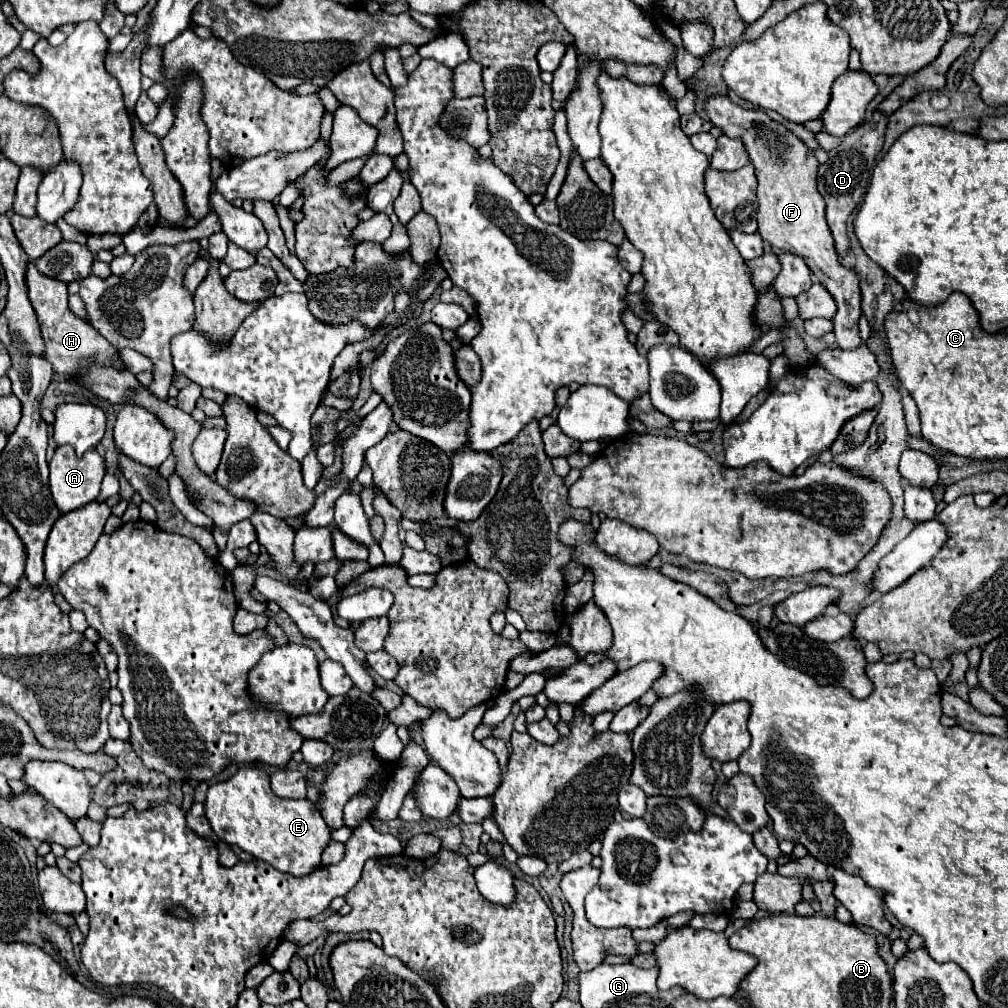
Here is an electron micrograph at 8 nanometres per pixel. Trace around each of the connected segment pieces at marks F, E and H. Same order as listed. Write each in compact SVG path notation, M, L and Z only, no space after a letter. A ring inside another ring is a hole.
M713 95L705 103L707 115L715 127L721 127L729 137L743 139L751 163L757 175L757 199L759 199L759 235L773 249L793 251L805 259L809 269L819 277L821 285L833 295L837 303L835 339L843 349L855 349L859 339L859 317L861 317L861 289L859 275L841 263L835 249L829 225L825 221L825 201L817 191L817 167L813 151L785 125L773 121L763 111L749 111L729 101L729 97Z
M241 767L231 779L211 785L207 791L207 799L205 799L205 815L207 815L215 835L221 841L225 841L229 845L237 845L243 851L247 851L249 855L253 855L255 859L267 861L275 869L281 869L285 873L293 873L299 877L305 873L311 873L317 865L321 865L321 853L331 839L329 827L325 825L325 821L321 821L321 813L317 813L317 807L309 799L277 797L271 791L269 775L257 767Z
M31 263L29 273L27 273L27 289L29 289L29 299L33 301L33 309L37 313L37 321L41 325L41 335L45 339L45 349L47 349L45 357L53 365L55 373L71 377L73 373L81 371L81 365L85 361L103 363L103 365L123 371L123 365L117 361L115 347L109 345L109 341L105 341L105 337L101 337L87 321L83 321L71 313L71 309L67 305L67 285L65 283L41 275L37 271L37 267Z

